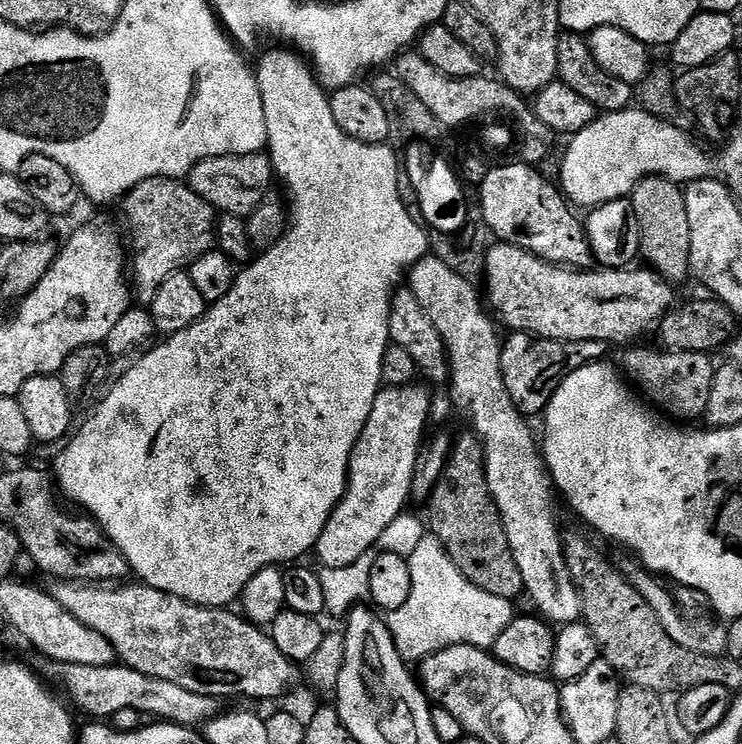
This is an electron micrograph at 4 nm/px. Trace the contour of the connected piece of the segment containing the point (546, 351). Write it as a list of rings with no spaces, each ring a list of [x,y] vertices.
[[[531,332],[511,333],[512,337],[503,341],[504,353],[502,366],[504,367],[504,381],[508,393],[516,401],[521,413],[543,413],[549,402],[554,398],[558,386],[574,370],[603,361],[610,344],[607,340],[590,340],[584,342],[570,342],[569,340],[547,340],[544,336],[533,336]]]

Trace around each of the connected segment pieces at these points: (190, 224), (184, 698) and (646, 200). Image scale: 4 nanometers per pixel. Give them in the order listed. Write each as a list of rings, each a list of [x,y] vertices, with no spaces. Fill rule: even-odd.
[[[155,176],[138,182],[122,198],[124,216],[132,227],[130,272],[134,277],[134,296],[141,305],[151,305],[162,282],[175,272],[191,269],[192,261],[213,251],[218,240],[218,212],[206,198],[180,178]]]
[[[123,662],[107,664],[106,666],[66,664],[63,665],[62,672],[64,673],[61,674],[60,680],[64,683],[65,690],[72,695],[73,701],[71,700],[71,703],[77,709],[80,707],[89,712],[92,718],[113,718],[118,710],[130,707],[164,722],[200,726],[211,720],[218,712],[218,707],[216,708],[217,697],[196,694],[174,682],[166,682],[162,678],[147,676],[128,667]]]
[[[648,176],[637,184],[630,197],[630,203],[638,210],[640,218],[643,259],[648,259],[647,263],[670,282],[686,279],[692,260],[694,264],[692,223],[684,193],[685,189],[667,176]]]

